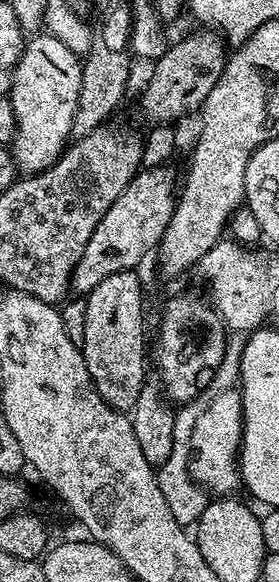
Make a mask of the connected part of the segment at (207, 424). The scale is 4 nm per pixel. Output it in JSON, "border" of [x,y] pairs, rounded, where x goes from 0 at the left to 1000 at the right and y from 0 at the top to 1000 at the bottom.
{"border":[[[846,668],[774,672],[763,680],[763,686],[746,692],[746,701],[735,698],[728,704],[720,704],[710,723],[695,723],[695,744],[681,751],[681,765],[688,766],[688,771],[674,785],[674,804],[681,806],[681,813],[695,820],[695,826],[706,830],[706,833],[731,838],[735,844],[756,847],[774,854],[832,854],[849,849],[846,842],[864,842],[867,837],[867,825],[860,821],[860,765],[875,758],[875,698],[867,696],[867,689],[860,687],[857,670]]]}

